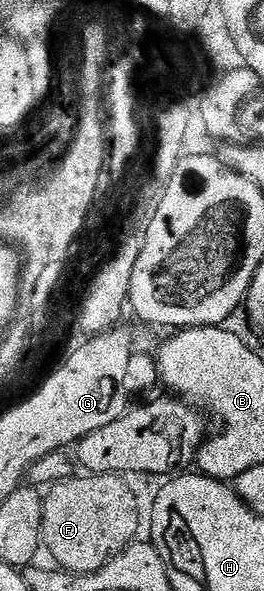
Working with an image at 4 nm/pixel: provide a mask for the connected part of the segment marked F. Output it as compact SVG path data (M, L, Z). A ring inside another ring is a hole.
M79 475L55 483L43 505L41 546L52 554L57 568L73 575L102 569L115 555L137 540L140 529L138 499L120 475Z

